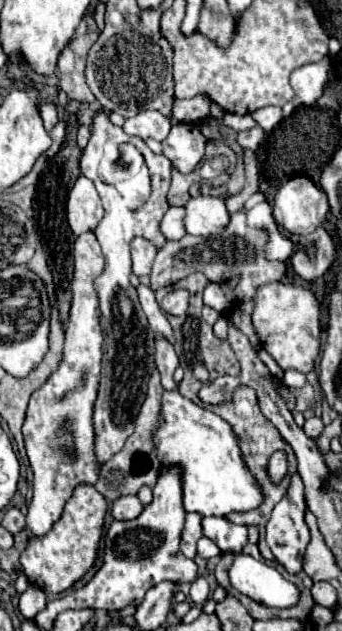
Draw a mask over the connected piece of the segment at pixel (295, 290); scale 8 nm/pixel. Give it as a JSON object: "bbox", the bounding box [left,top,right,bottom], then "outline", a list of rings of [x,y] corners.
{"bbox":[252,281,320,373],"outline":[[[280,281],[258,287],[252,321],[262,347],[284,371],[296,369],[300,373],[308,373],[314,369],[320,355],[320,303],[312,289]]]}

